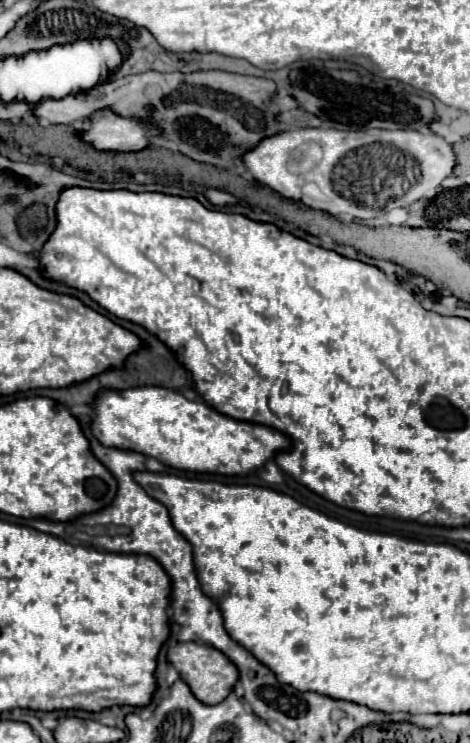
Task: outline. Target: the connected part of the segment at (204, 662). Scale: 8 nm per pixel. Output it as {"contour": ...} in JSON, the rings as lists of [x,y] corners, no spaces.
{"contour":[[[178,642],[176,646],[168,648],[166,658],[178,670],[180,678],[190,686],[192,694],[204,704],[218,704],[218,702],[222,702],[232,692],[232,686],[238,680],[236,666],[222,652],[218,652],[216,648],[212,648],[208,644]]]}

